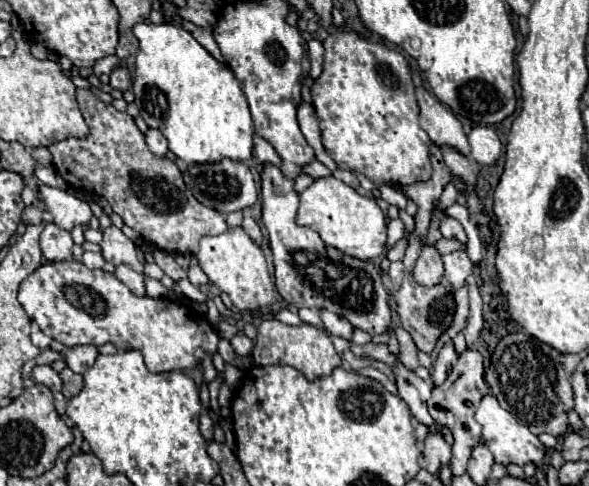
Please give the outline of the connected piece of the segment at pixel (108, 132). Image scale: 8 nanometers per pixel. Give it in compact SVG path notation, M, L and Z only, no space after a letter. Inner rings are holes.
M77 89L77 103L89 125L89 135L85 139L65 139L49 147L55 171L67 185L105 197L125 225L167 253L197 255L201 237L227 231L225 215L193 197L183 183L179 167L171 159L157 159L149 151L133 117L117 111L113 105L105 105L87 89Z

